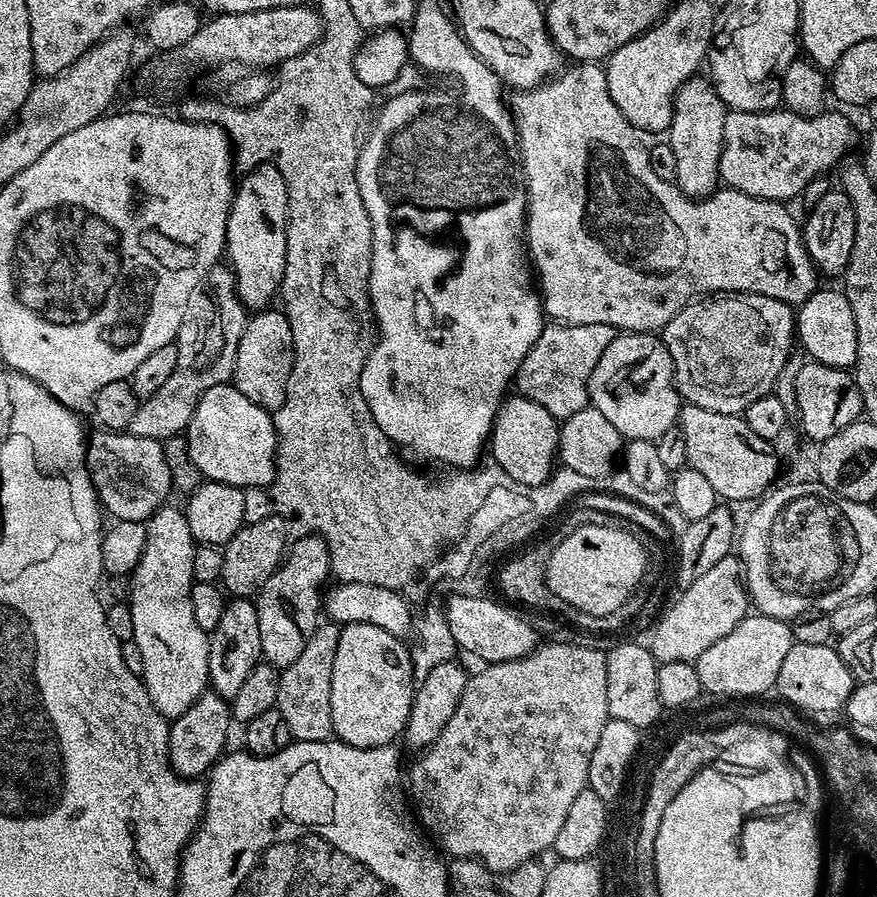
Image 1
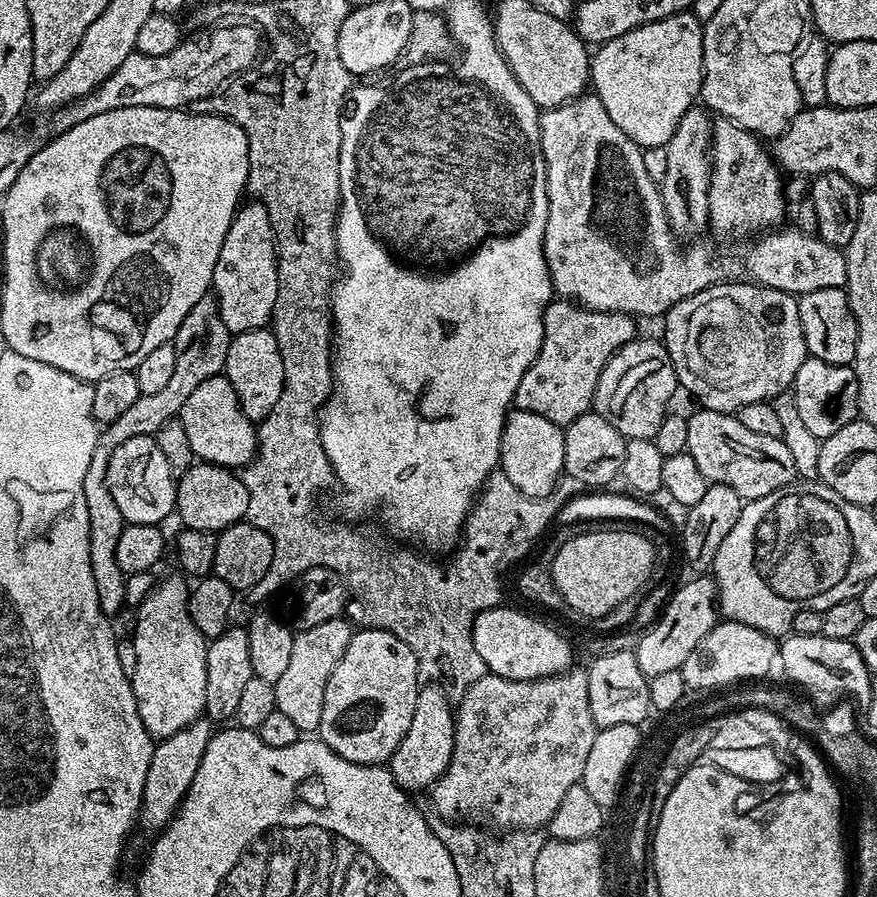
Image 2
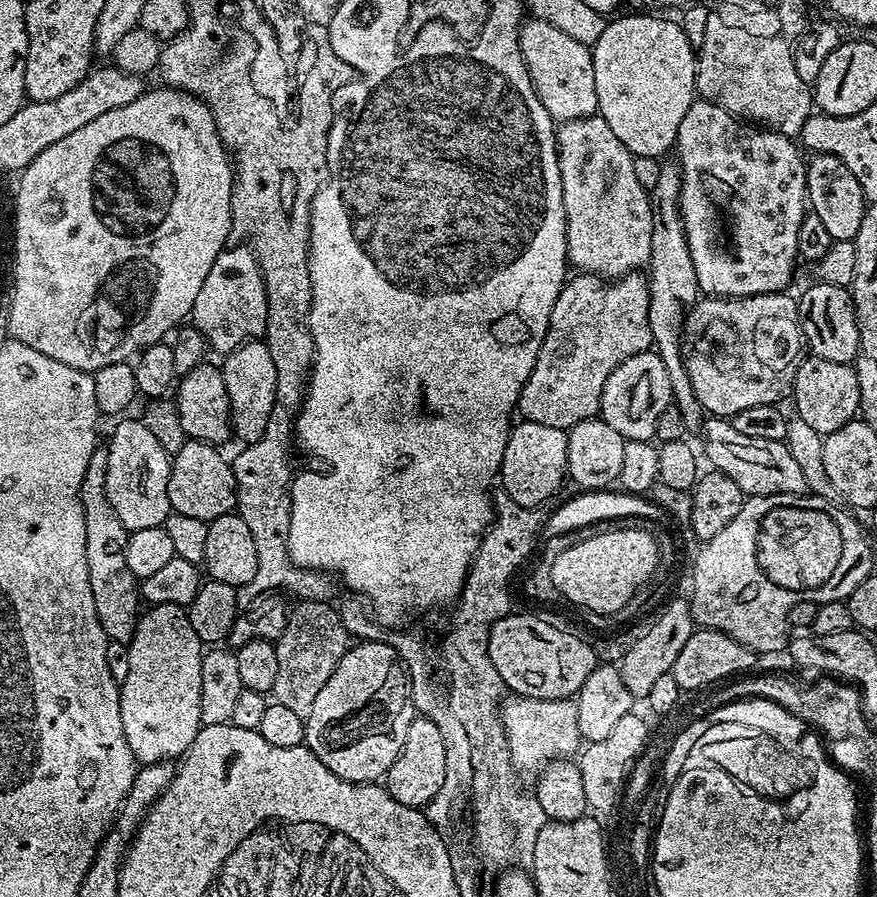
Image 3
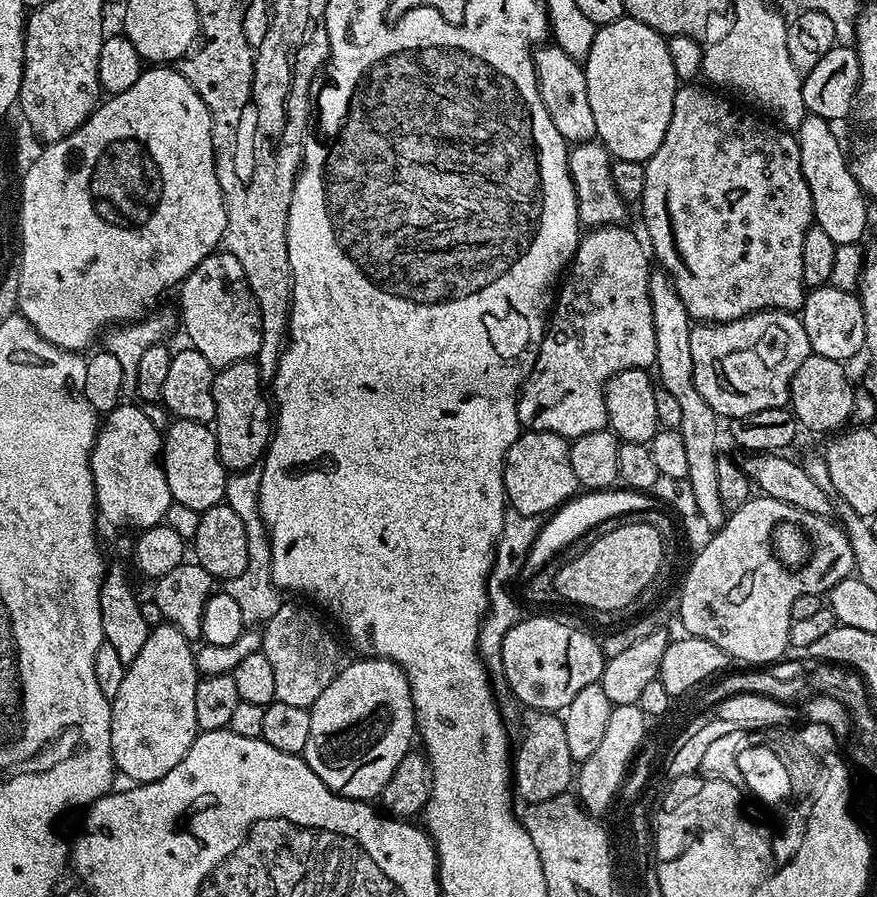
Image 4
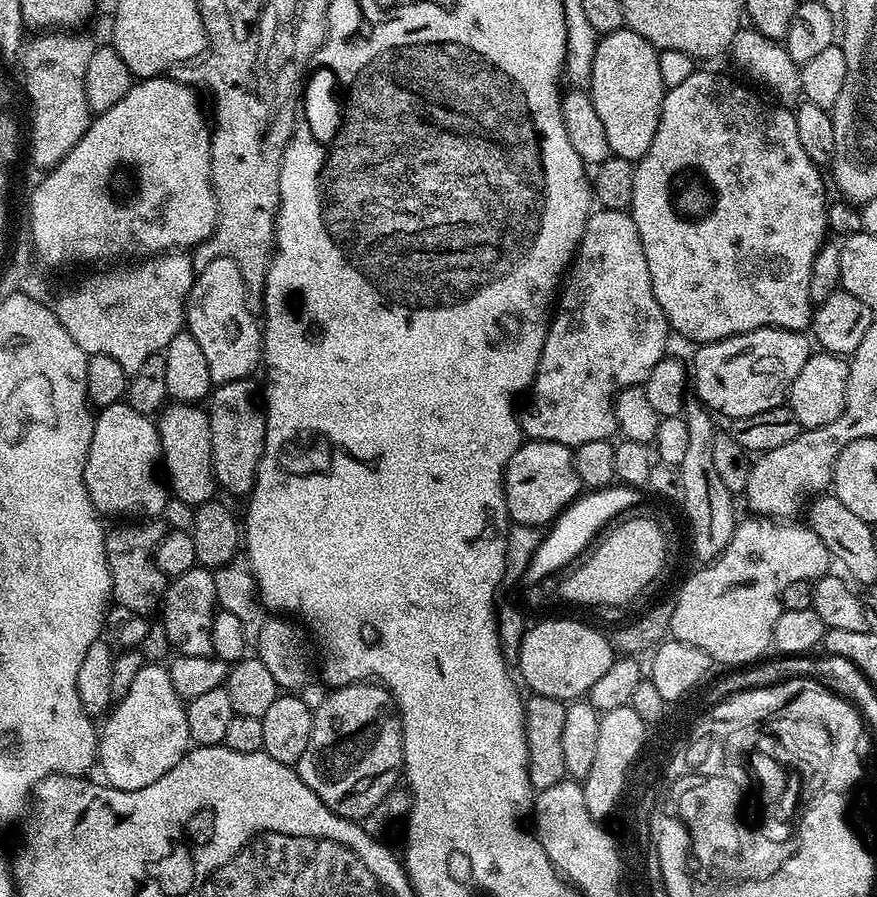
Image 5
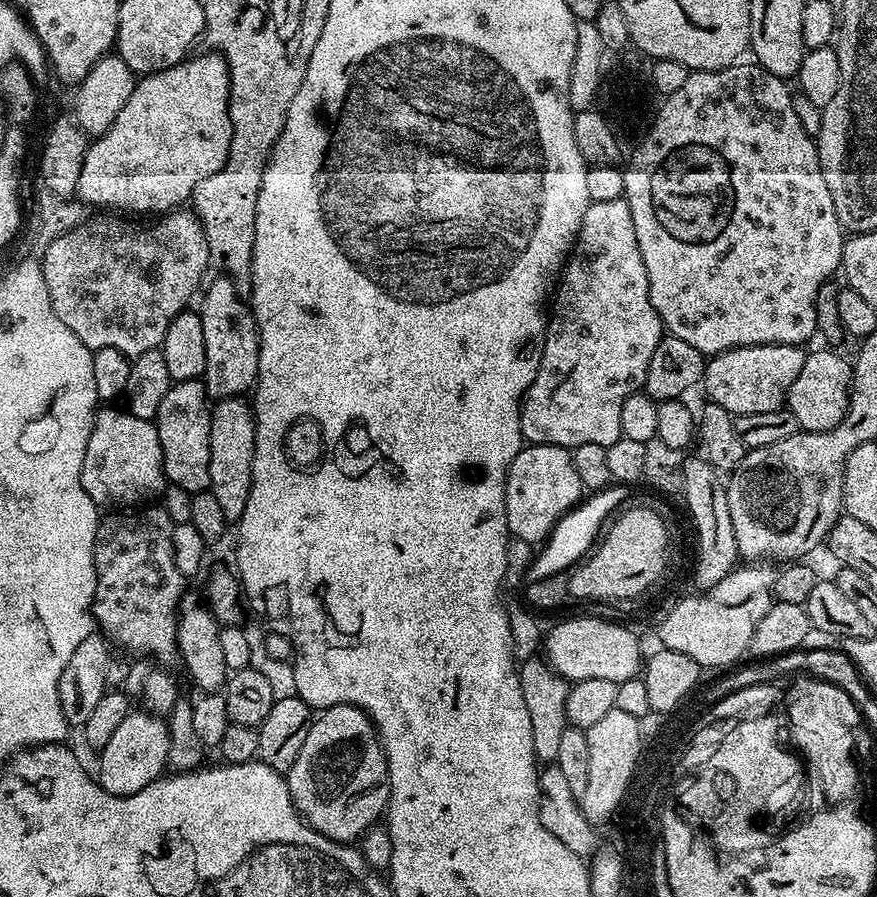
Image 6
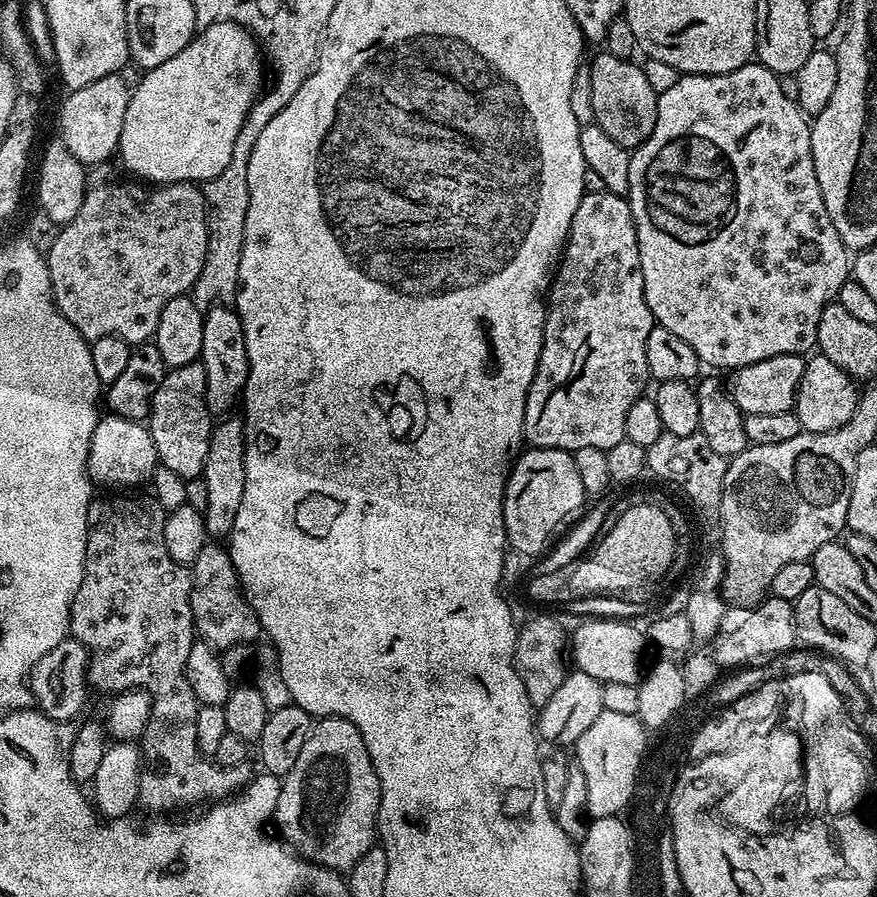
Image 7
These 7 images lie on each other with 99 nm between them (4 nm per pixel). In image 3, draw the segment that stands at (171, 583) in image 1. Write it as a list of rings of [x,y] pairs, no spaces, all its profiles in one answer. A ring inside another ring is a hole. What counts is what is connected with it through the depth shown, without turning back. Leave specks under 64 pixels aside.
[[[179,604],[151,605],[137,619],[136,633],[127,645],[130,674],[120,684],[126,742],[130,742],[137,765],[175,761],[192,747],[202,727],[200,703],[205,649],[198,634],[194,634],[194,626],[190,626],[187,611]]]

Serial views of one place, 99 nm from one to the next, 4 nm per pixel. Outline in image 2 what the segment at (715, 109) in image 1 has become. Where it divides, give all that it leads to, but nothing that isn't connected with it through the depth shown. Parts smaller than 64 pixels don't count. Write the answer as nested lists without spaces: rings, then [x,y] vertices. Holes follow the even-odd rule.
[[[694,106],[687,112],[686,114],[682,114],[682,122],[678,122],[678,130],[674,130],[674,134],[670,138],[670,142],[664,145],[664,149],[666,150],[666,178],[662,178],[662,182],[658,185],[660,190],[660,197],[662,198],[662,202],[664,203],[664,209],[666,210],[666,214],[668,215],[668,221],[670,222],[670,226],[672,227],[672,233],[675,234],[677,238],[685,238],[684,236],[692,236],[688,238],[696,238],[700,231],[703,228],[707,229],[709,227],[710,221],[708,219],[708,191],[710,190],[710,178],[712,177],[712,126],[714,120],[711,115],[703,107]]]

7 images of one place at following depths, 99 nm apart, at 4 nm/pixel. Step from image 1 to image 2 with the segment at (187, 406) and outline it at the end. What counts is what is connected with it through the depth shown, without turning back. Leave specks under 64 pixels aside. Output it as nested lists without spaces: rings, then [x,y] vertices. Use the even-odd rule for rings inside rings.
[[[211,295],[201,298],[176,331],[174,343],[178,362],[174,365],[174,378],[170,378],[170,383],[158,390],[158,394],[141,395],[130,410],[114,418],[114,422],[103,425],[96,438],[94,454],[90,454],[90,466],[86,466],[86,478],[82,478],[82,494],[86,494],[86,514],[90,514],[90,570],[94,570],[94,590],[98,590],[100,611],[105,614],[115,614],[126,604],[126,574],[118,566],[117,556],[118,534],[122,534],[126,522],[122,518],[122,510],[118,510],[114,502],[114,494],[108,492],[108,463],[114,450],[121,448],[127,440],[133,440],[135,436],[155,437],[162,425],[179,417],[182,406],[186,406],[186,398],[194,394],[196,387],[202,386],[206,378],[223,373],[233,333],[224,325],[213,304]]]

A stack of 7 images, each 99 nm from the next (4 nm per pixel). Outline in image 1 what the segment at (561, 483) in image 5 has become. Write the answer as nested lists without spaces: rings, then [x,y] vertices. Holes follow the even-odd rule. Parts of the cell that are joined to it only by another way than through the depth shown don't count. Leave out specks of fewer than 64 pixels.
[[[519,394],[509,395],[501,403],[496,411],[496,421],[492,423],[491,459],[502,466],[502,470],[506,470],[514,482],[522,482],[526,486],[538,486],[546,482],[554,471],[559,446],[560,424],[550,414],[550,410],[542,410],[538,402],[530,402],[530,398]]]

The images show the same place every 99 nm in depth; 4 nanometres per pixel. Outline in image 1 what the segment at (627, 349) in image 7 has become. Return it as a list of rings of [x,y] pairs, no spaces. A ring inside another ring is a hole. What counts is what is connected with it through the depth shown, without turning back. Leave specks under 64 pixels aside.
[[[545,323],[538,342],[534,342],[530,354],[526,354],[522,366],[516,371],[515,391],[530,398],[530,402],[538,402],[542,410],[550,410],[550,414],[558,422],[570,419],[574,414],[578,414],[578,410],[589,407],[590,374],[594,374],[598,358],[602,358],[606,346],[610,346],[610,342],[614,342],[617,335],[617,329],[605,324],[578,326]]]

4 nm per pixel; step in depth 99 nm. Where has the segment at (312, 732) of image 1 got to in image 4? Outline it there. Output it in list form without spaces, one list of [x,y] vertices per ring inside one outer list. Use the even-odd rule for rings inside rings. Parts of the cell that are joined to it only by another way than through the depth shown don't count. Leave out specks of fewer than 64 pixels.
[[[281,603],[278,614],[263,625],[260,651],[270,661],[276,700],[286,702],[286,706],[311,709],[312,704],[318,702],[318,694],[330,686],[338,671],[335,638],[310,609],[300,604]]]

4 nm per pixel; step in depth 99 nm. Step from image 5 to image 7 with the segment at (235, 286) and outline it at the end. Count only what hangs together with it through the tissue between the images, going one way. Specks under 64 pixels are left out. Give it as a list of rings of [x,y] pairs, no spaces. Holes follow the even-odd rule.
[[[212,306],[204,312],[202,326],[202,350],[199,363],[206,370],[206,406],[213,417],[220,418],[231,413],[241,403],[248,377],[246,338],[242,334],[240,313],[231,307]]]

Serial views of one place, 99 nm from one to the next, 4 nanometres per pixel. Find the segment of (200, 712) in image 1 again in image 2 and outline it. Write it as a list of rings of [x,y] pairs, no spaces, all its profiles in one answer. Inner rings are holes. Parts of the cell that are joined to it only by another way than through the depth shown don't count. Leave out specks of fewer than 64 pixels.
[[[201,718],[156,744],[150,770],[146,770],[146,786],[140,795],[139,831],[159,833],[176,815],[176,809],[194,782],[194,774],[198,774],[198,766],[202,766],[202,754],[206,754],[206,746],[210,746],[213,731],[213,721]]]

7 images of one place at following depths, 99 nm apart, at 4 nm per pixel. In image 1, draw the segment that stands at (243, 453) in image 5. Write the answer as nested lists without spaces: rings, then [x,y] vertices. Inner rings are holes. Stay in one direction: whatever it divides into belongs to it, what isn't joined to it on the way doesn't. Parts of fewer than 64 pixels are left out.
[[[260,310],[249,319],[238,342],[238,358],[234,362],[231,383],[236,385],[250,402],[275,410],[284,404],[286,386],[294,366],[294,334],[290,334],[290,322],[283,311]]]

